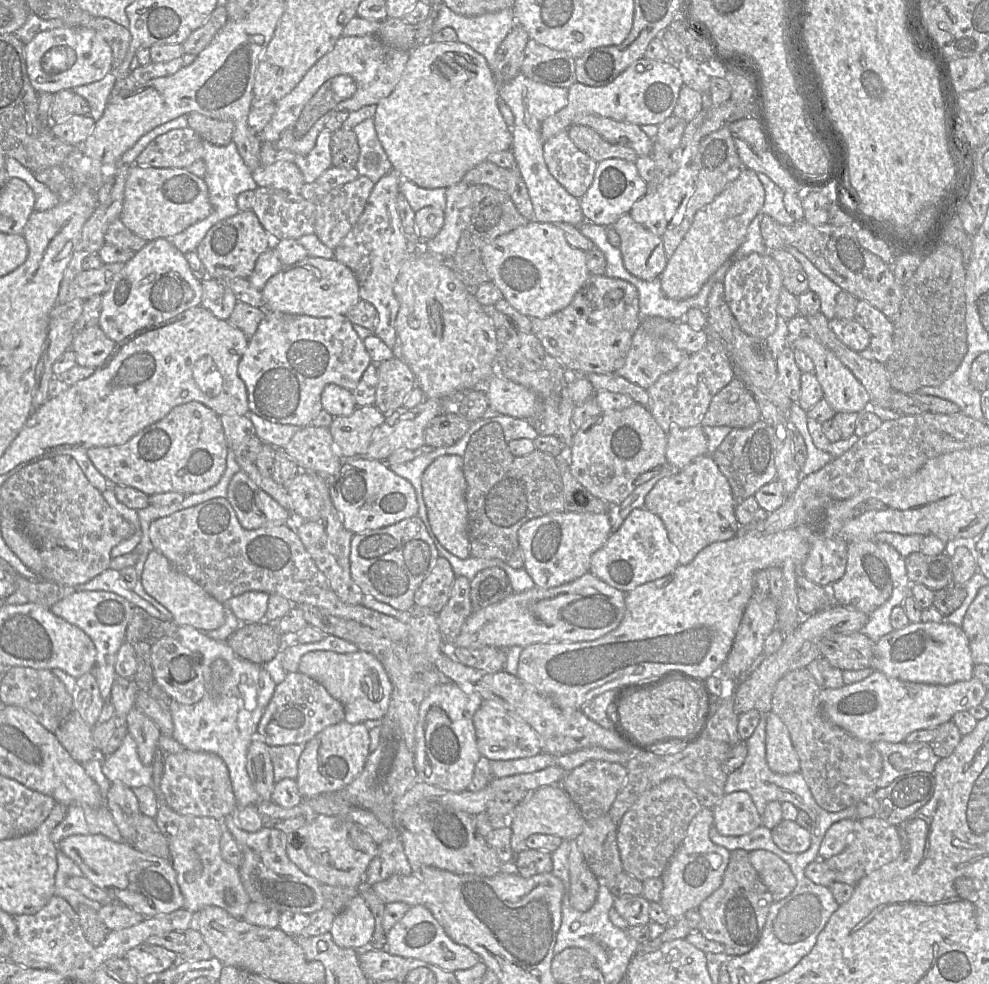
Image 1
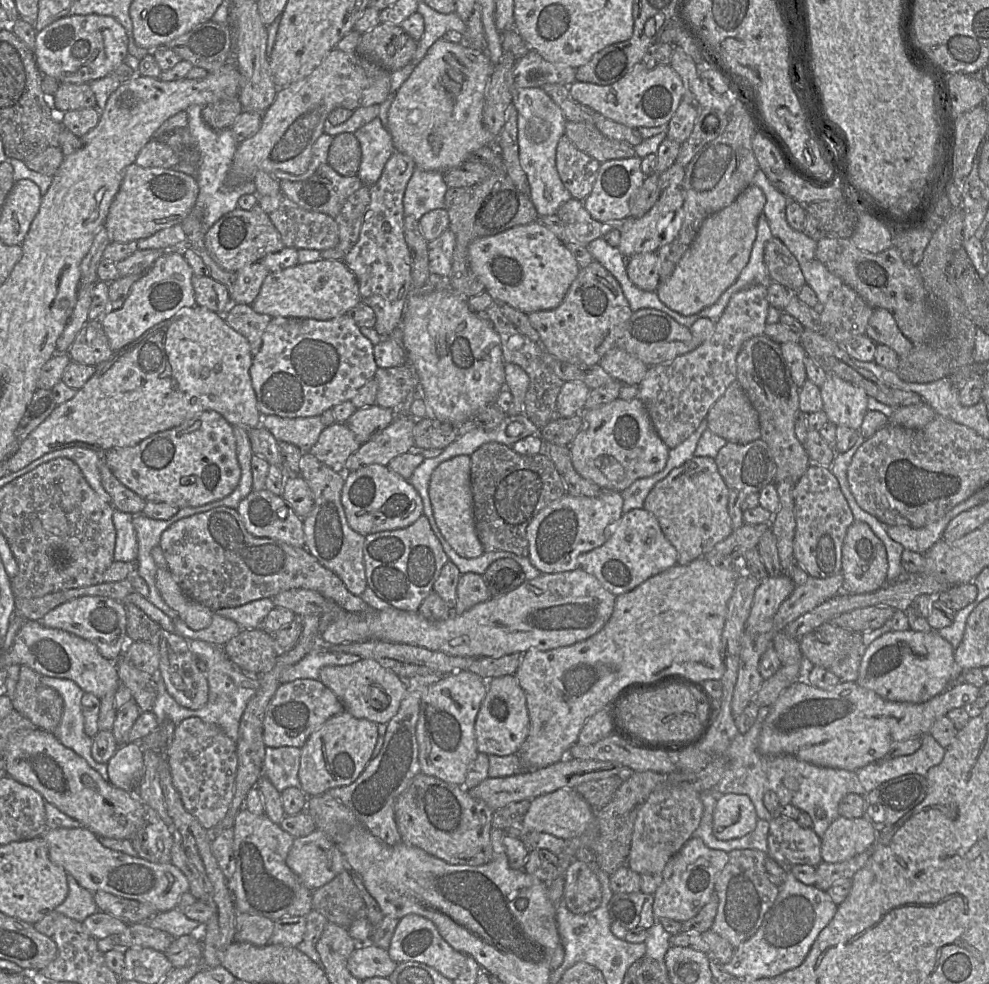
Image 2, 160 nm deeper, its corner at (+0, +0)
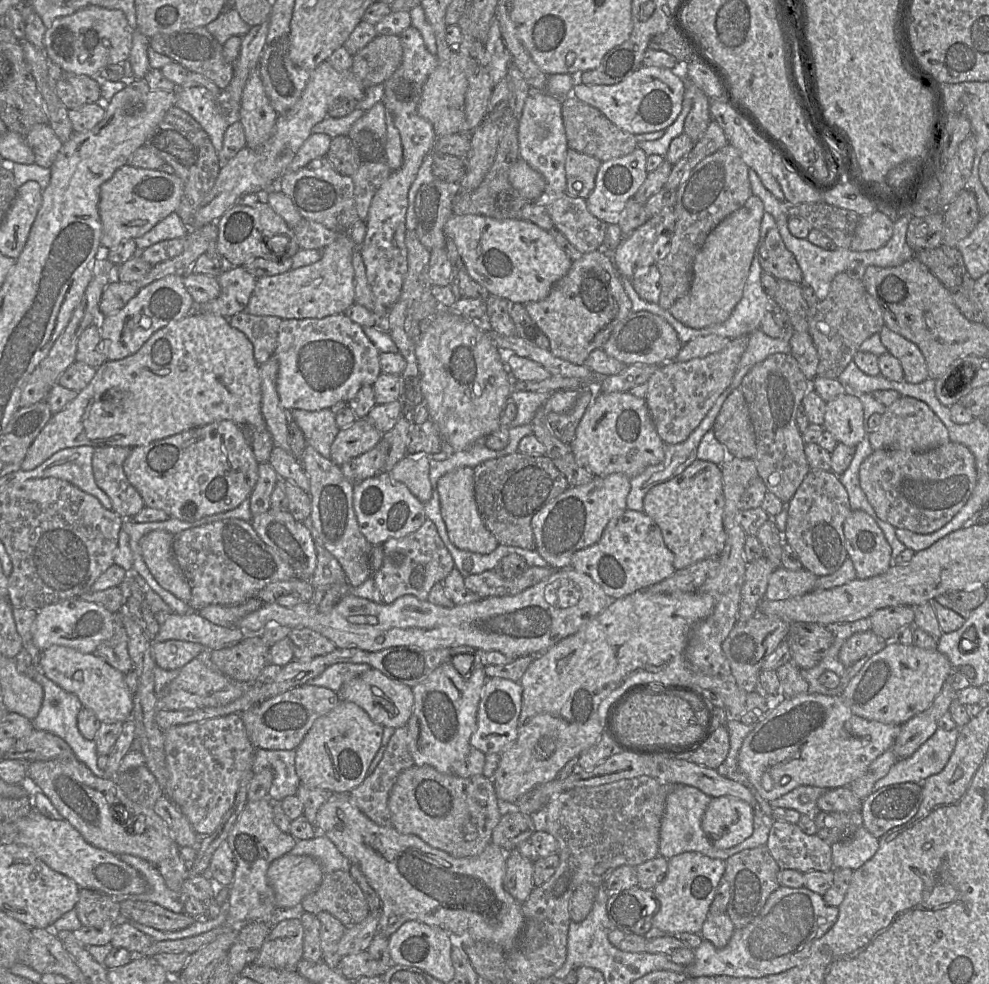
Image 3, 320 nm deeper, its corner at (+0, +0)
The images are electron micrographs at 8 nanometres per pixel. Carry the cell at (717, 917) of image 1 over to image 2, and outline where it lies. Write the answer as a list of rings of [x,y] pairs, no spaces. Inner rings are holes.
[[[736,849],[728,855],[727,864],[716,877],[718,910],[711,930],[737,948],[756,933],[765,914],[774,904],[779,887],[771,882],[765,868],[767,853],[757,849]]]

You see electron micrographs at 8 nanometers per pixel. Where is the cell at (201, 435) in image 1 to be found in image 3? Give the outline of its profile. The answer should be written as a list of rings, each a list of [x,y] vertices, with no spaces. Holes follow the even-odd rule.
[[[222,420],[132,448],[123,463],[123,470],[146,507],[161,509],[170,518],[191,522],[237,508],[252,493],[258,480],[258,466],[259,462],[242,427]]]

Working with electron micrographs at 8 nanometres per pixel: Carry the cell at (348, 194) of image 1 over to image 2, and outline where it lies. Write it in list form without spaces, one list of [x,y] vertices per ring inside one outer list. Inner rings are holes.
[[[364,184],[347,199],[340,213],[334,218],[339,228],[339,242],[334,248],[321,252],[323,254],[323,259],[343,261],[345,256],[354,247],[359,239],[361,227],[369,204],[370,186]]]

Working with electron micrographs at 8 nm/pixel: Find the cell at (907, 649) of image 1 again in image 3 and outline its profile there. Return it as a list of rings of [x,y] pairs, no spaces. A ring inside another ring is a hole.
[[[890,641],[846,682],[842,698],[852,713],[861,718],[903,724],[931,705],[953,670],[949,659],[937,649],[926,650],[914,644]]]

